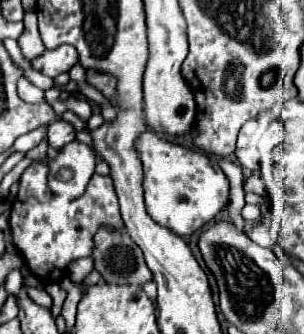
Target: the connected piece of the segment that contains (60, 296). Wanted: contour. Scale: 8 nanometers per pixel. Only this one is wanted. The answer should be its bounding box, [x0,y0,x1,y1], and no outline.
[46,282,66,318]

